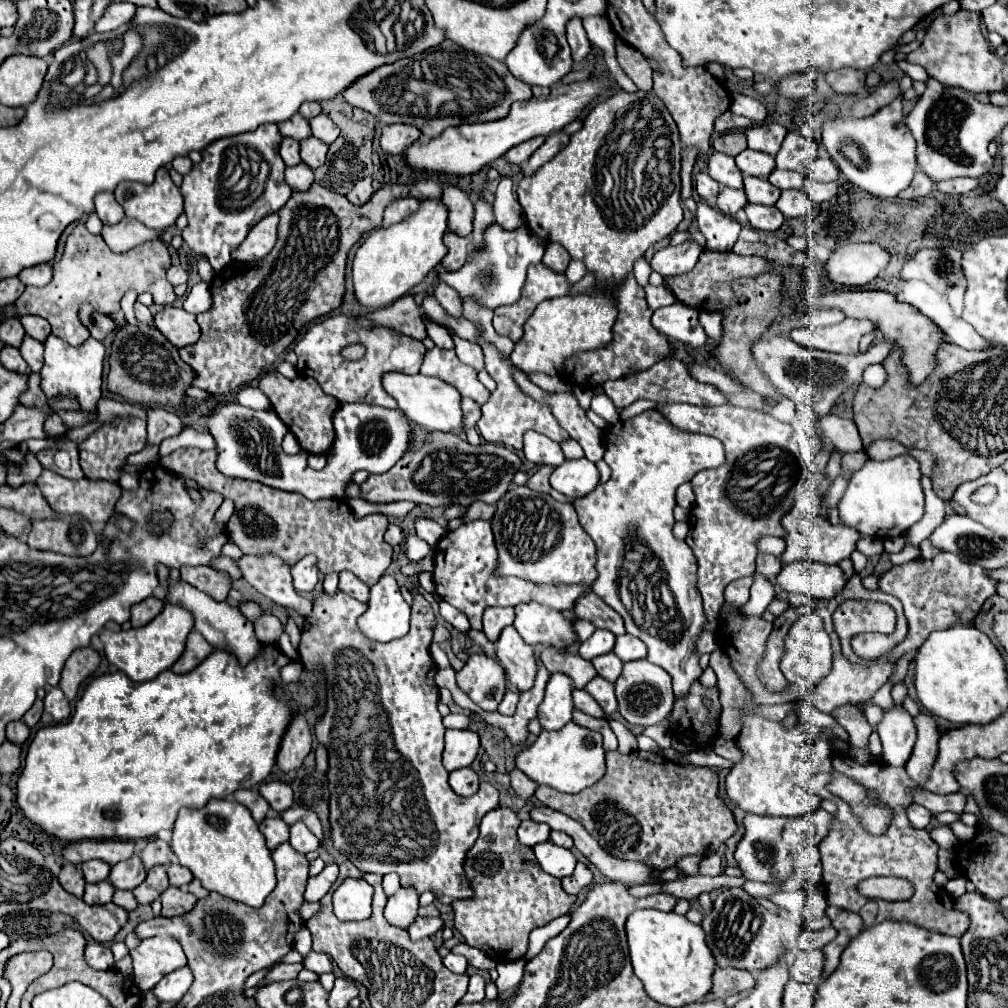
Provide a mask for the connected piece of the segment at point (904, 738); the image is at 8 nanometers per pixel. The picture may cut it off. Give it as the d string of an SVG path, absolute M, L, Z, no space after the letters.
M894 706L892 710L884 712L884 718L878 724L876 732L880 734L884 748L882 760L888 766L906 766L916 742L912 716L902 706Z

